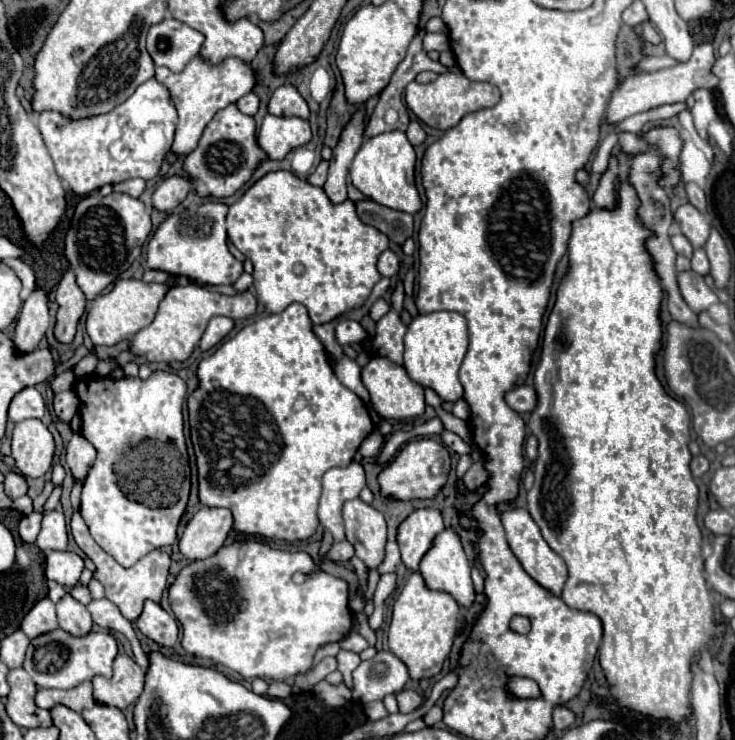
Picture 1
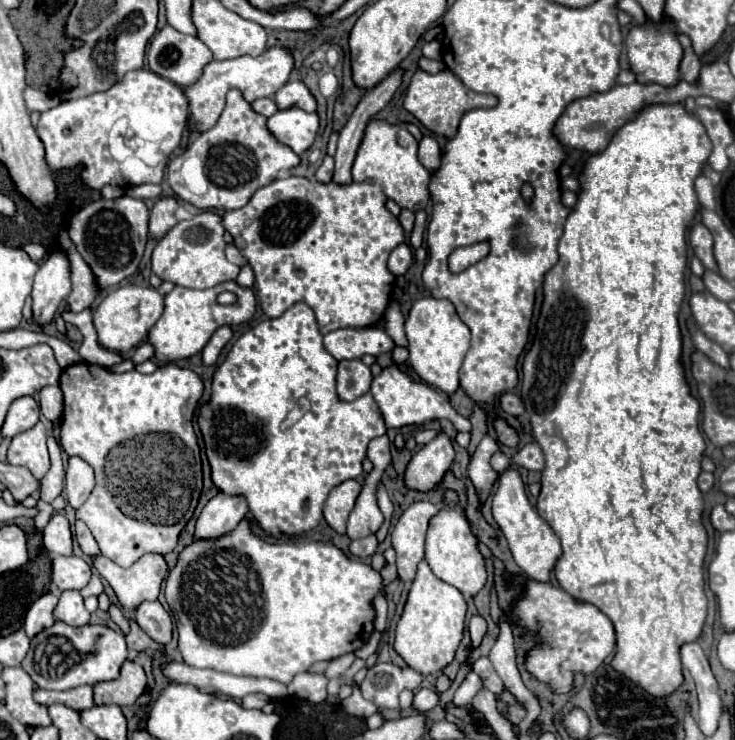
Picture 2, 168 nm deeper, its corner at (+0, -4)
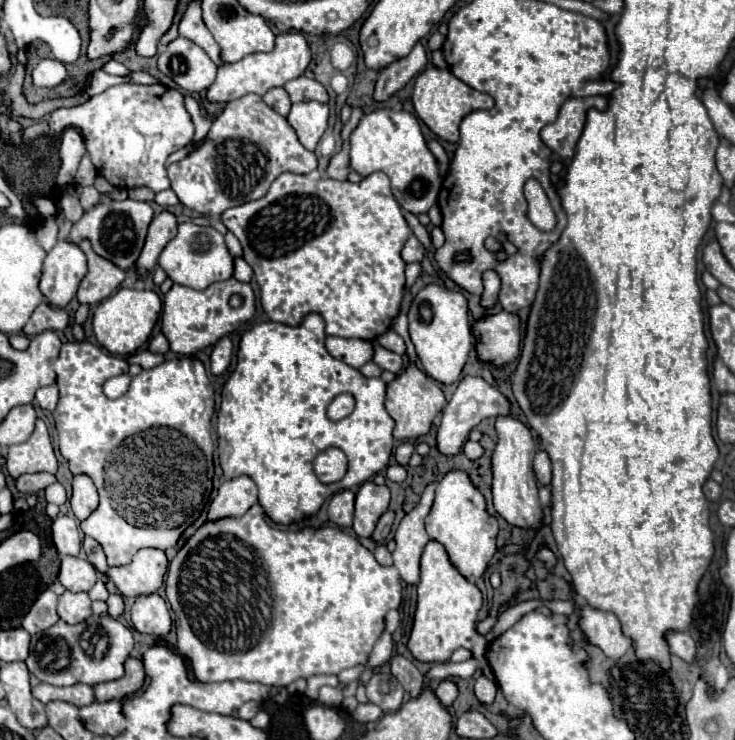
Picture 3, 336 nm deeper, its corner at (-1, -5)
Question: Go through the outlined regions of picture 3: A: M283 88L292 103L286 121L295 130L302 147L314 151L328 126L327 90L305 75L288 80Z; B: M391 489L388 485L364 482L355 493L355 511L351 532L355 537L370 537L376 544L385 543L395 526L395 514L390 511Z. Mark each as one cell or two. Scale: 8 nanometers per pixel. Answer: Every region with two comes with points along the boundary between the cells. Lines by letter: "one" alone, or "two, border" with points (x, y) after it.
A: two, border (292, 103), (312, 99), (327, 103)
B: two, border (389, 509), (378, 519), (370, 536)

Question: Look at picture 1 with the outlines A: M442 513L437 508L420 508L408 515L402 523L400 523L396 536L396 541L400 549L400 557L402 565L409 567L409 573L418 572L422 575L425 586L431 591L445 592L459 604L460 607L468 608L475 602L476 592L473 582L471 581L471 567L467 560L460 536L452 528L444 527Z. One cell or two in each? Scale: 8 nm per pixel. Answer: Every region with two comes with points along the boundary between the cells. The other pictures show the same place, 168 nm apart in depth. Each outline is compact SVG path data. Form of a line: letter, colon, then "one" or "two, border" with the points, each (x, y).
A: two, border (446, 528), (434, 539), (432, 545), (420, 559), (418, 571)

